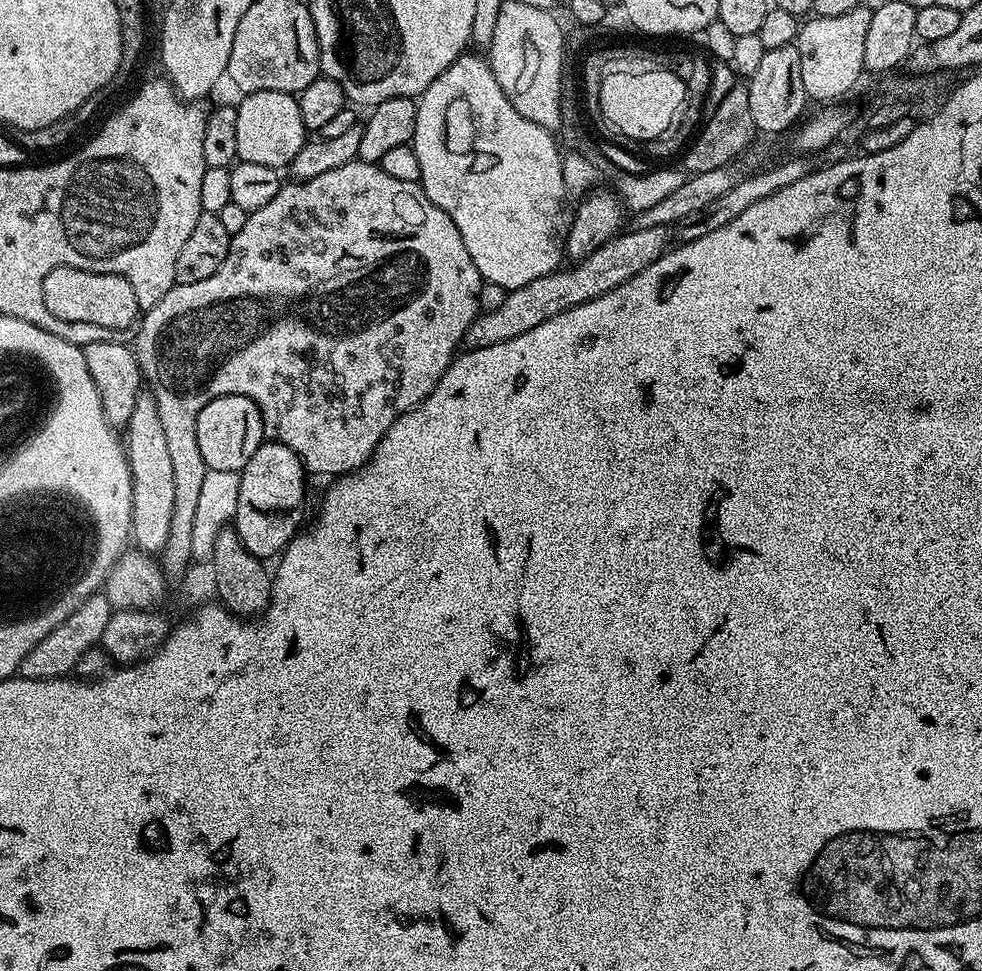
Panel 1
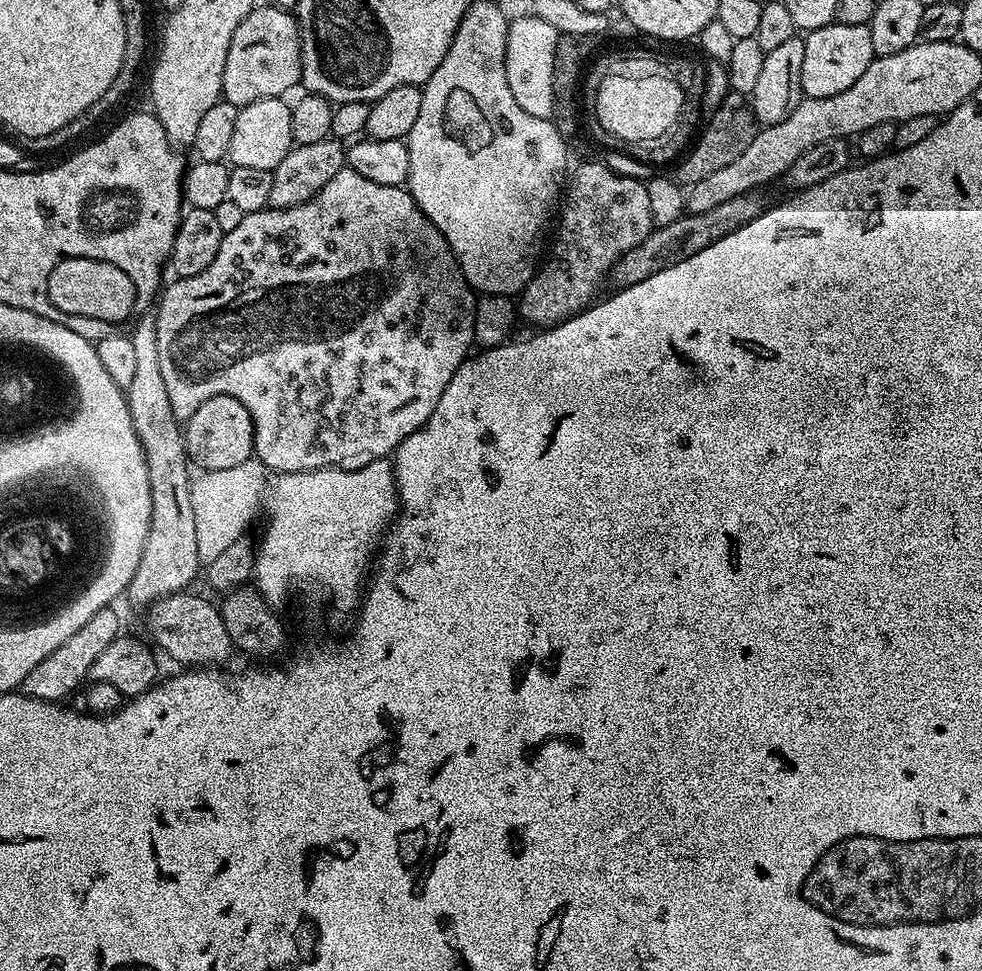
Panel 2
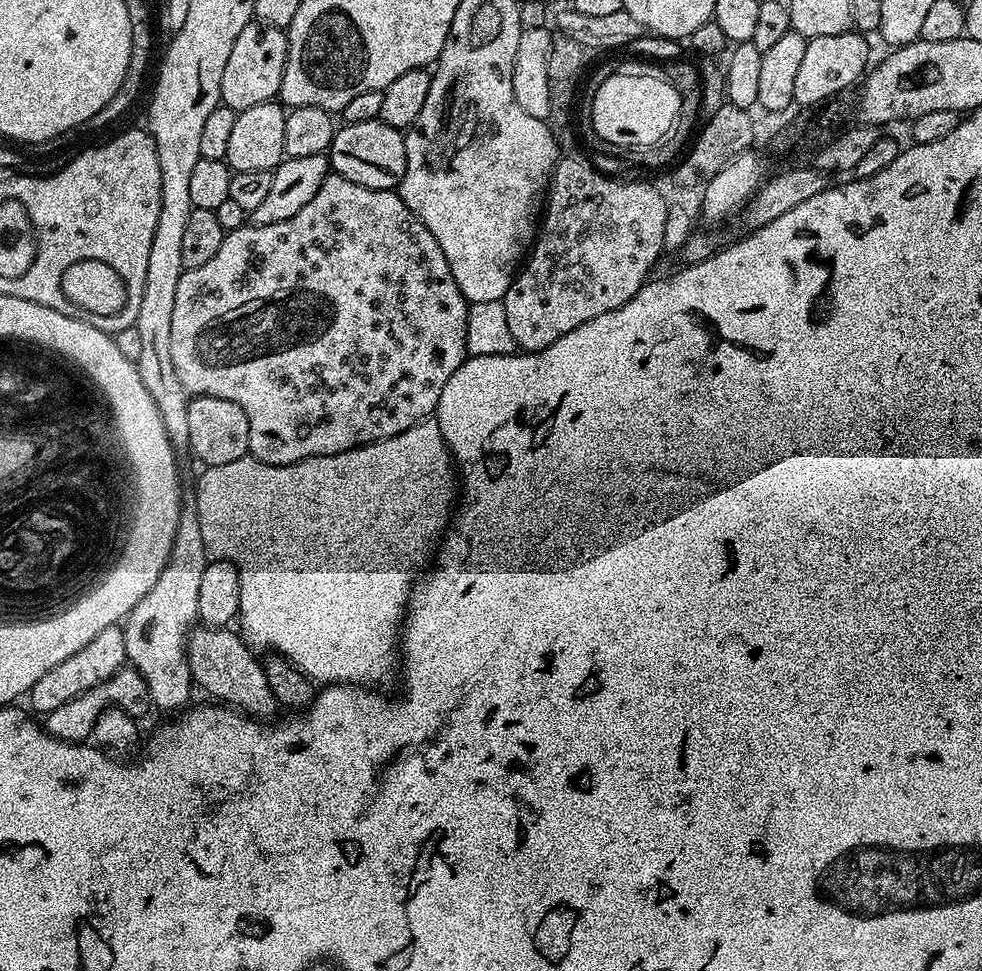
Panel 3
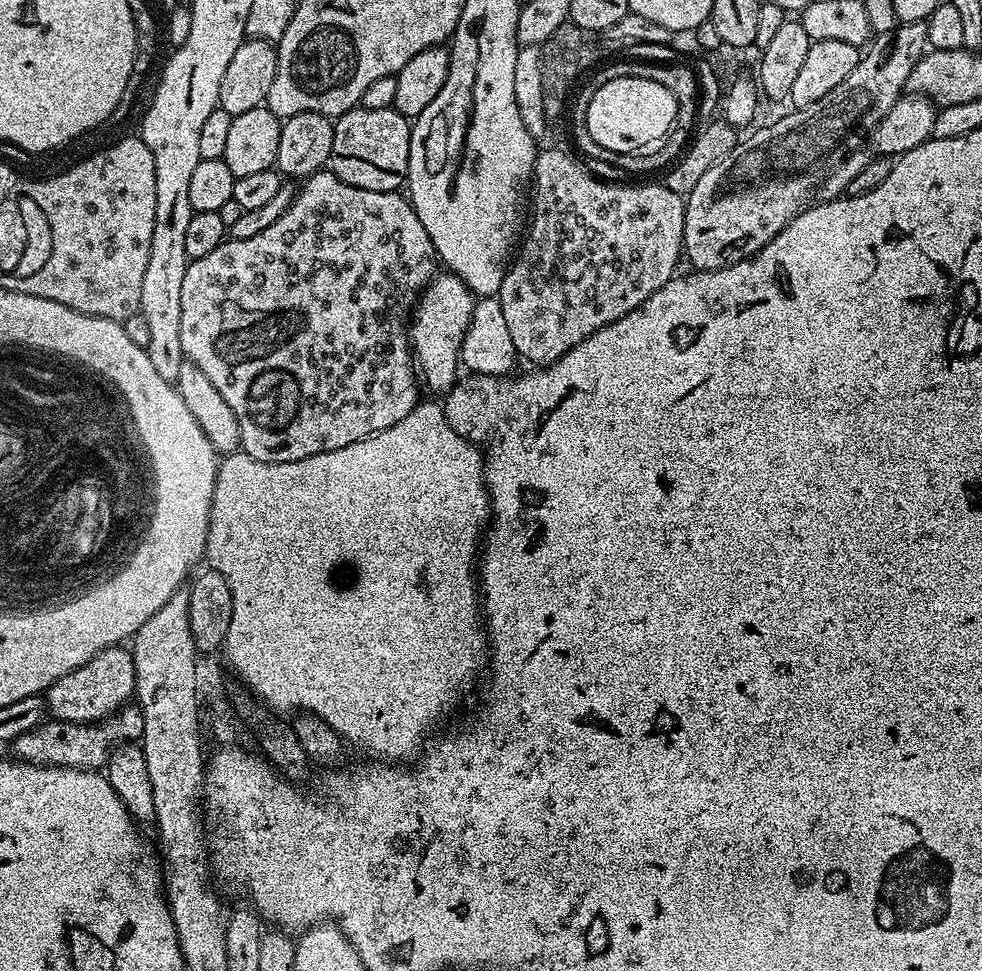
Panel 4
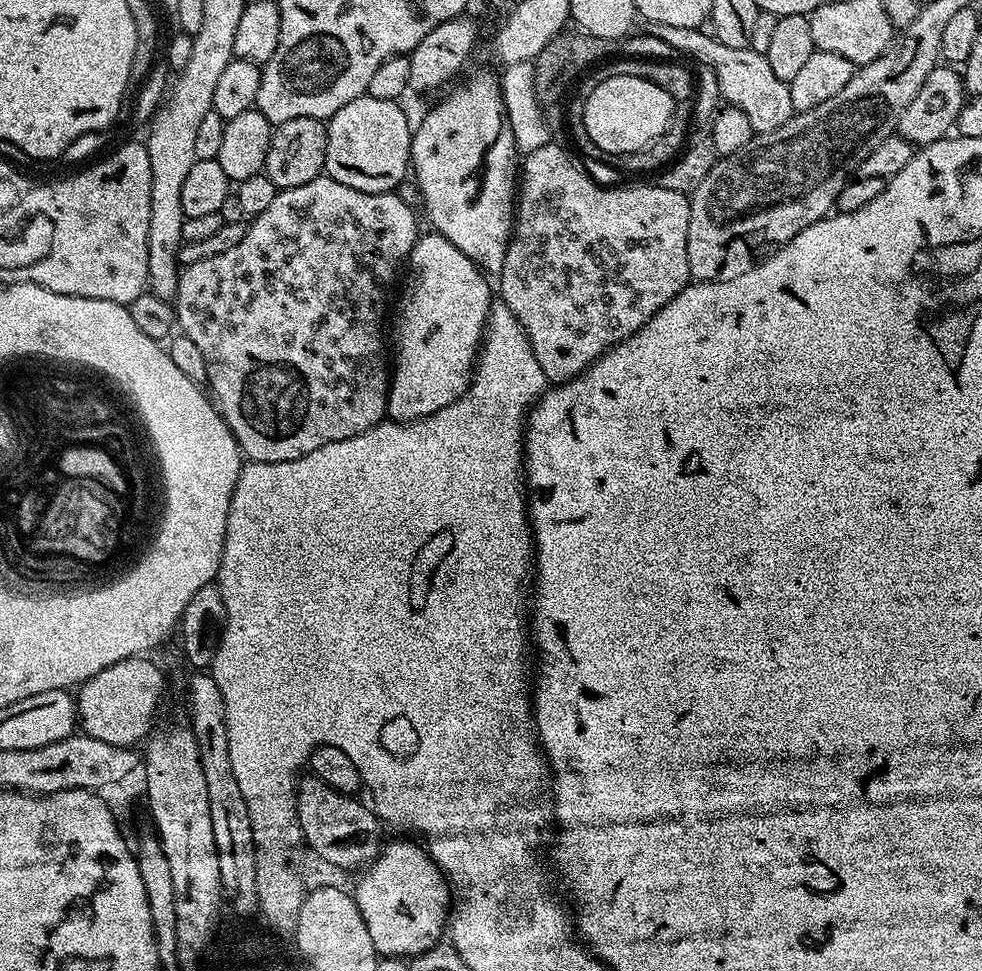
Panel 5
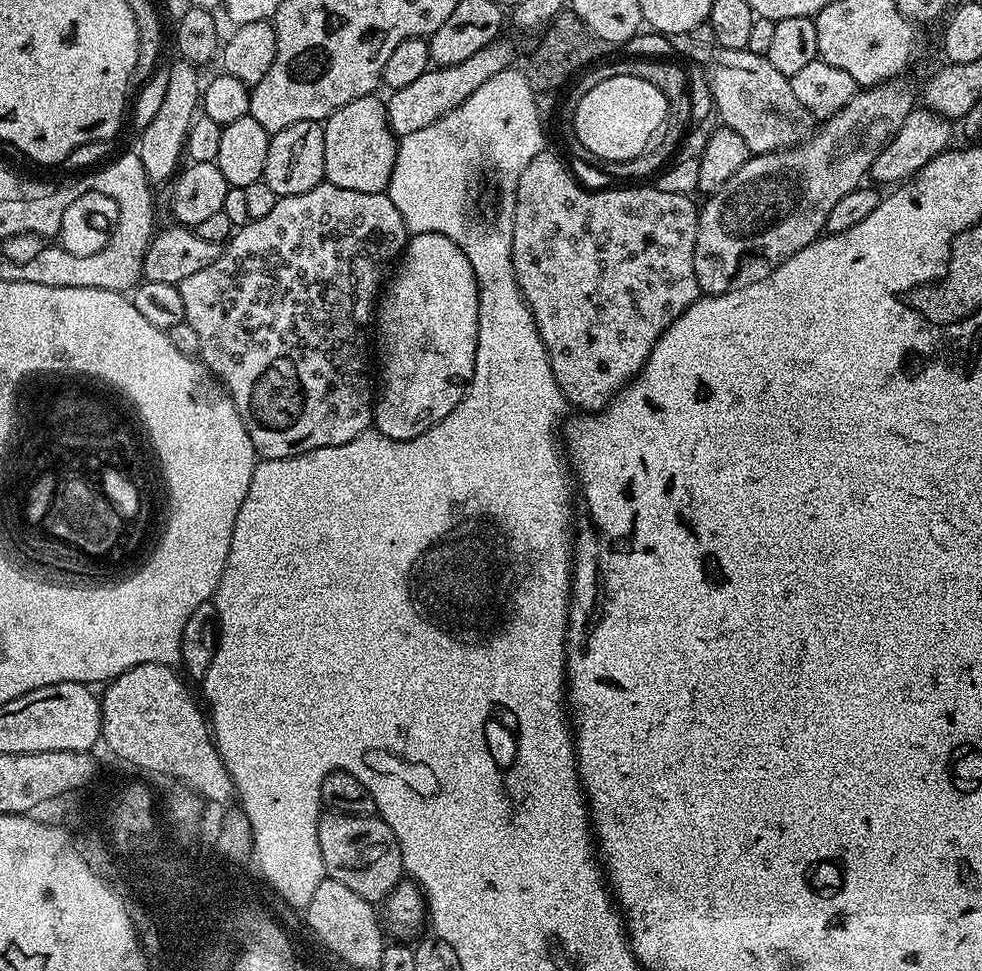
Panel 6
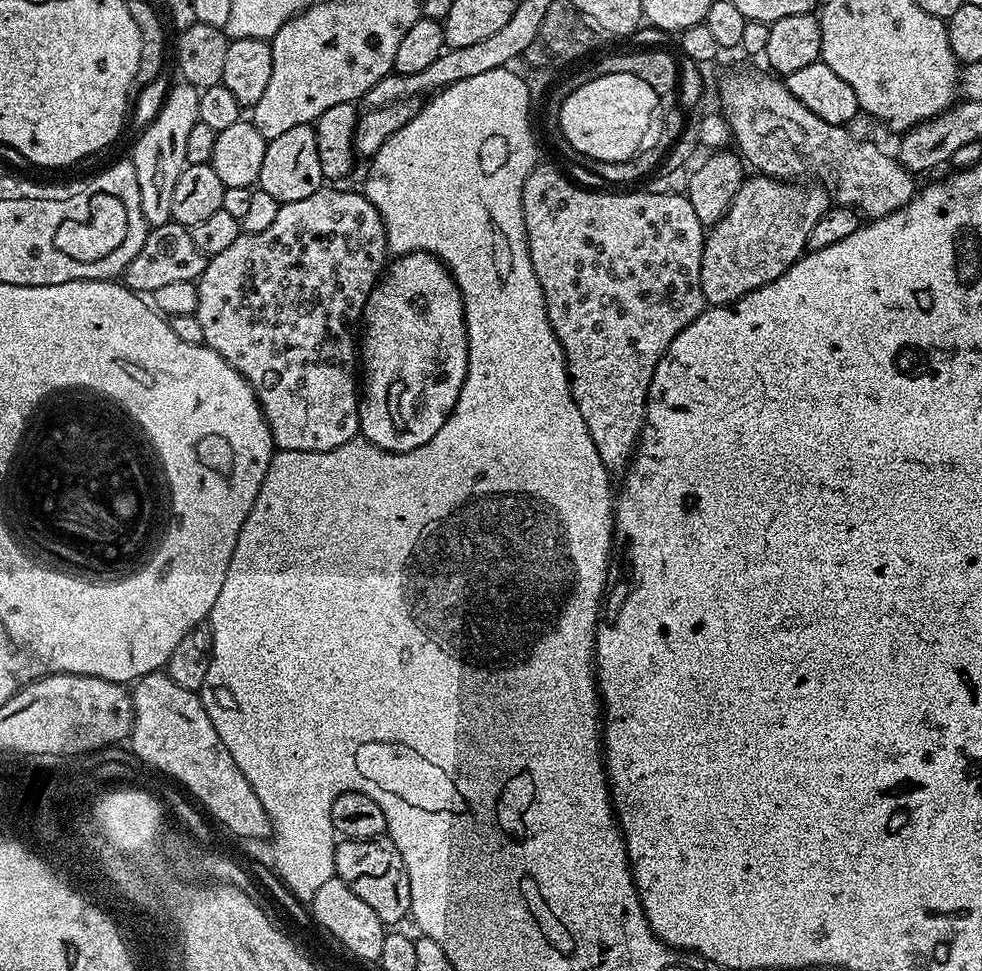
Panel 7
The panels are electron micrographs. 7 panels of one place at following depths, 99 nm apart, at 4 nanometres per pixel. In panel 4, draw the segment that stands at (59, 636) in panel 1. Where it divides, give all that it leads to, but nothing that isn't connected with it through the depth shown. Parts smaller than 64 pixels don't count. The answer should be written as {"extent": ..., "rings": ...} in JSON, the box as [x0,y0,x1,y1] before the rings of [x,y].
{"extent":[46,647,136,724],"rings":[[[127,647],[104,648],[90,662],[58,678],[46,690],[46,712],[51,719],[74,724],[95,724],[114,715],[136,691],[134,658]]]}

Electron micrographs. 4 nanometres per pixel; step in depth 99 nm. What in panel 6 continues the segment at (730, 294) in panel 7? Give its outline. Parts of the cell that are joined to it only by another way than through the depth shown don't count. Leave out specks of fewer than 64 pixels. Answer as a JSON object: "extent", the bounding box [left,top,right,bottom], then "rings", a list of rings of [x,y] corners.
{"extent":[694,79,914,296],"rings":[[[903,79],[885,80],[882,84],[873,84],[858,90],[854,94],[854,98],[850,98],[850,102],[846,102],[846,106],[842,106],[842,110],[838,110],[833,116],[827,117],[823,121],[824,124],[820,129],[817,127],[815,131],[804,137],[798,144],[793,144],[790,148],[780,148],[776,152],[757,152],[749,155],[748,160],[738,166],[738,170],[734,170],[734,174],[724,183],[717,192],[711,193],[707,197],[705,204],[699,205],[698,211],[698,234],[694,242],[694,274],[698,278],[698,286],[701,293],[717,296],[723,292],[729,292],[735,288],[741,288],[747,284],[758,282],[762,278],[766,278],[766,274],[770,274],[779,264],[786,262],[786,258],[790,258],[794,254],[798,254],[798,250],[802,250],[806,246],[810,246],[810,242],[814,242],[826,229],[826,217],[830,214],[830,209],[842,199],[845,194],[850,194],[850,190],[861,187],[865,183],[866,177],[871,173],[874,158],[878,158],[881,150],[888,145],[890,138],[902,126],[902,122],[906,122],[906,118],[912,113],[914,101],[912,101],[912,92],[903,84]]]}

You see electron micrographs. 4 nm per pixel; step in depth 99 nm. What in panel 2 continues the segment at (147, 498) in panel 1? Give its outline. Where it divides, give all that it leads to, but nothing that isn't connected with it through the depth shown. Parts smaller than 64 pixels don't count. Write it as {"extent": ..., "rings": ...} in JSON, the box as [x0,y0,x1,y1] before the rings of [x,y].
{"extent":[126,314,202,606],"rings":[[[144,314],[139,317],[136,328],[131,329],[130,335],[134,342],[135,369],[134,382],[126,389],[128,409],[132,418],[132,425],[146,458],[148,477],[150,478],[150,494],[152,495],[152,521],[146,538],[144,553],[138,564],[134,578],[128,584],[126,600],[132,604],[151,606],[156,600],[168,596],[172,592],[183,592],[196,576],[196,571],[201,571],[202,561],[198,558],[198,526],[196,525],[196,505],[194,492],[192,496],[192,476],[188,473],[190,461],[188,452],[184,448],[184,434],[181,421],[176,419],[174,406],[170,406],[170,397],[166,395],[166,382],[162,382],[161,363],[158,362],[158,330],[156,317]]]}

